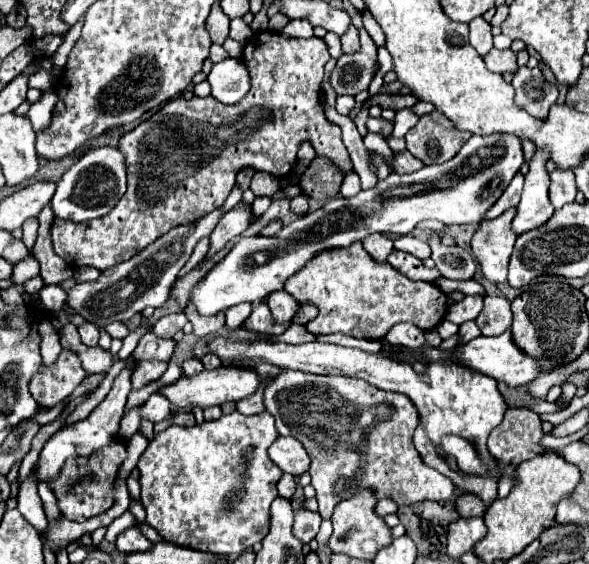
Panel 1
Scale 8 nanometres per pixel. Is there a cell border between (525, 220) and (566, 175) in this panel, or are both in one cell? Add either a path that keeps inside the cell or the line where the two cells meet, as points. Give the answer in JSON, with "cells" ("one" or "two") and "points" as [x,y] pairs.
{"cells":"two","points":[[549,173],[551,178],[551,184],[549,187],[549,197],[551,203],[554,205],[555,210]]}

